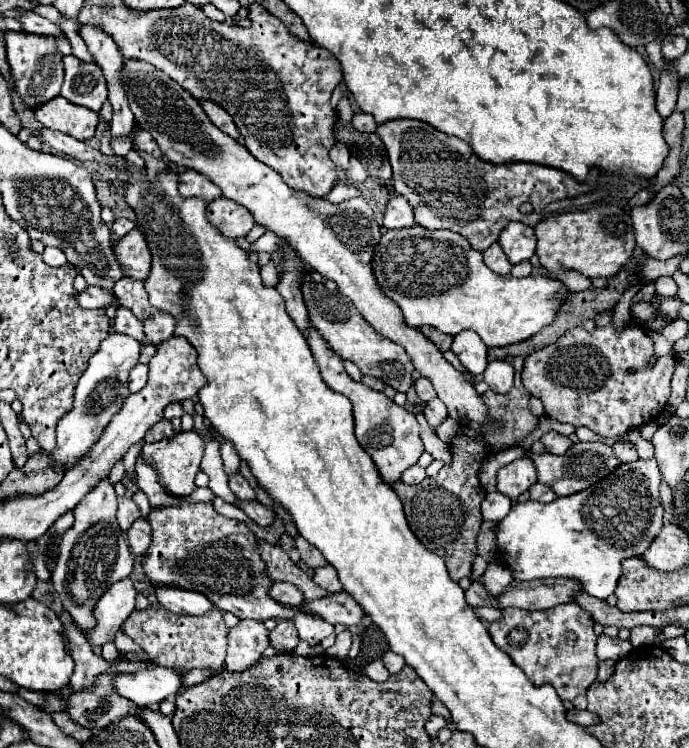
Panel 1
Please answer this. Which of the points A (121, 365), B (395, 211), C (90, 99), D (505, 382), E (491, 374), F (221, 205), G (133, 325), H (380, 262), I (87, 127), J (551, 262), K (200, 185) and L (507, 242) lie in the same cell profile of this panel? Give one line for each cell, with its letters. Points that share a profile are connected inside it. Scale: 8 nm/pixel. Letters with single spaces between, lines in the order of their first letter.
A
B
C
D E
F
G
H
I
J
K
L

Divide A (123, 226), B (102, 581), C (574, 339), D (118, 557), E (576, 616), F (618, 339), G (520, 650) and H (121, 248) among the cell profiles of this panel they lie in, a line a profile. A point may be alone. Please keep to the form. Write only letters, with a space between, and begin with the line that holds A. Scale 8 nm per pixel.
A
B D
C F
E G
H

